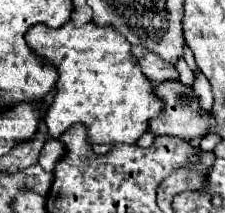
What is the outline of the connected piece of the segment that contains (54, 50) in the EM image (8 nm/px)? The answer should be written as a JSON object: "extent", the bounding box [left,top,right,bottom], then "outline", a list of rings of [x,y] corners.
{"extent":[26,22,160,144],"outline":[[[72,22],[60,28],[32,26],[26,36],[28,48],[44,62],[58,70],[56,94],[44,124],[50,138],[60,138],[74,124],[86,126],[88,144],[136,144],[148,130],[148,120],[160,114],[160,102],[152,96],[152,84],[132,64],[130,44],[112,28],[98,28],[92,22],[74,26]]]}

